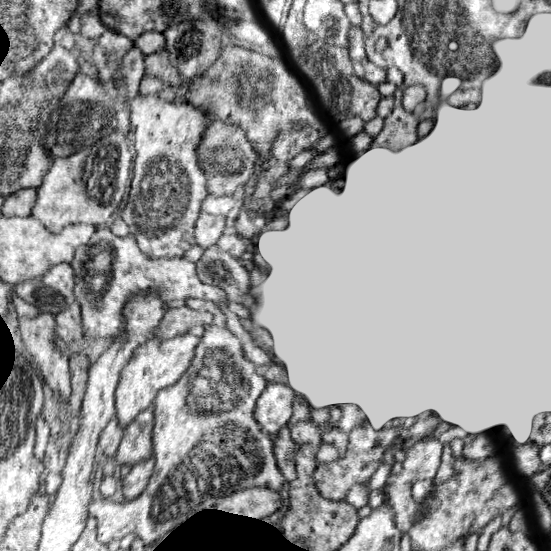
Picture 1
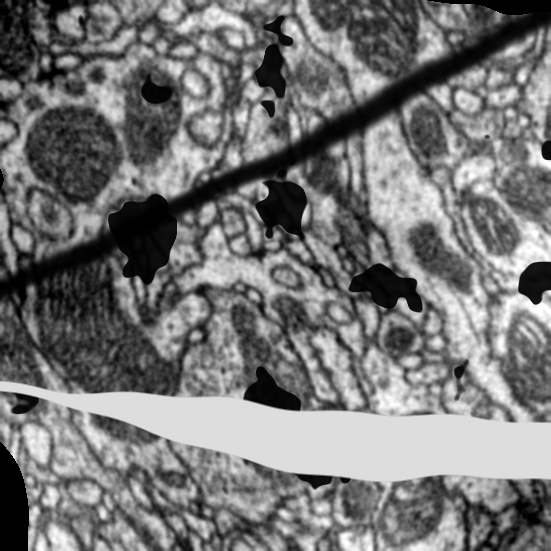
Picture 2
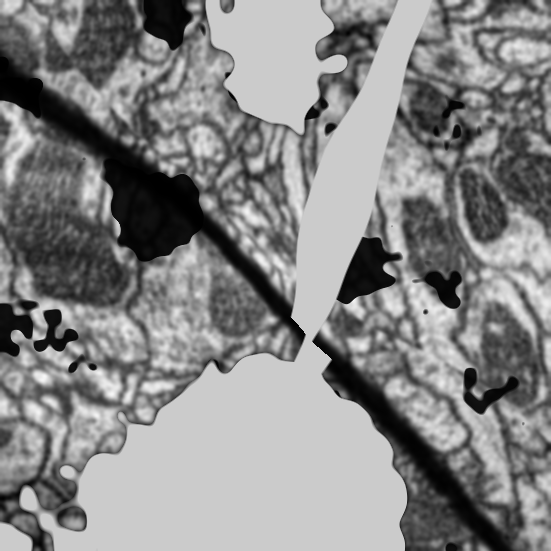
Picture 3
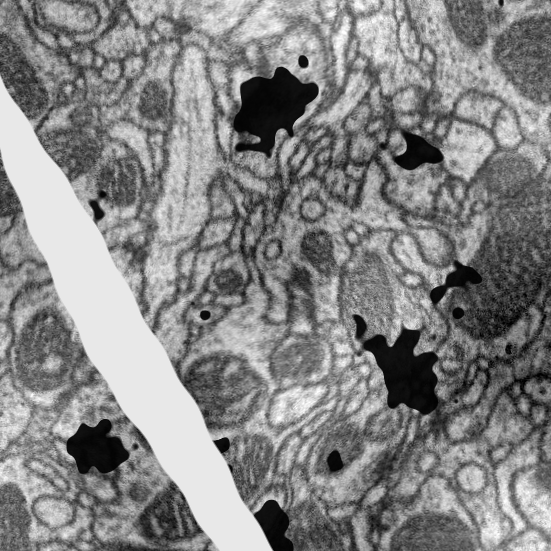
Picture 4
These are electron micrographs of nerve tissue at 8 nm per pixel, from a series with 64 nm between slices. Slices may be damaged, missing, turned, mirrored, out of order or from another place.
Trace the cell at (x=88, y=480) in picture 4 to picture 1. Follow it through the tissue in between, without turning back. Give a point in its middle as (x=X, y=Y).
(x=135, y=482)

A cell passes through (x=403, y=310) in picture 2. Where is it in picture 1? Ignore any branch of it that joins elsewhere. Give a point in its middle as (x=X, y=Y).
(x=209, y=229)

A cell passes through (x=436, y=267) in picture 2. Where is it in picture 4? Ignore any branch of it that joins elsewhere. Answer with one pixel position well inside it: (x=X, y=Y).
(x=194, y=156)

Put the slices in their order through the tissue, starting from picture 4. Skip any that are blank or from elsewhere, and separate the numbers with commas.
4, 2, 3, 1

